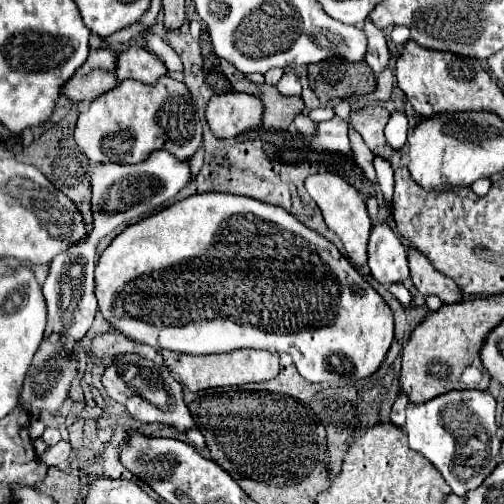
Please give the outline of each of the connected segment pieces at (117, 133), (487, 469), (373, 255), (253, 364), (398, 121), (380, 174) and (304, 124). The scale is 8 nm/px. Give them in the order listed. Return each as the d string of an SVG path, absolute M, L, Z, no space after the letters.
M163 77L155 85L145 85L129 79L89 103L89 107L77 119L75 141L79 149L95 163L141 163L159 149L169 151L179 161L189 161L203 145L203 127L197 117L197 107L191 103L189 91L183 83L173 81L171 77Z
M449 391L425 403L407 405L405 429L409 447L425 455L439 469L455 495L465 497L467 491L479 487L497 467L501 437L495 423L495 405L493 395L487 391Z
M377 223L371 229L367 255L371 275L379 283L397 283L409 279L405 245L387 223Z
M235 349L229 353L217 355L185 355L173 351L161 351L167 369L175 375L175 379L185 385L189 391L201 391L211 387L225 387L225 385L245 385L255 381L269 381L279 373L279 355L271 351L257 351L257 349Z
M393 111L391 117L389 117L389 123L385 127L387 143L391 143L393 149L399 149L407 143L407 133L409 133L407 115L403 111Z
M375 157L373 163L375 163L375 169L377 169L377 181L379 181L381 191L383 191L387 215L391 215L391 197L393 197L393 171L391 171L391 163L387 163L387 159L379 159L379 157Z
M301 113L301 115L297 115L293 123L295 123L295 127L297 127L297 129L299 129L303 135L311 137L311 127L315 127L315 123L313 123L313 121L311 121L307 115L303 115L303 113Z

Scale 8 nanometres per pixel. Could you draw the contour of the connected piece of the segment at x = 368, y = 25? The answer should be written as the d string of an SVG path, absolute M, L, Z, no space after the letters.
M367 17L363 23L363 33L367 37L367 53L365 53L365 63L375 71L383 71L389 65L389 47L383 31L373 25L373 21Z

